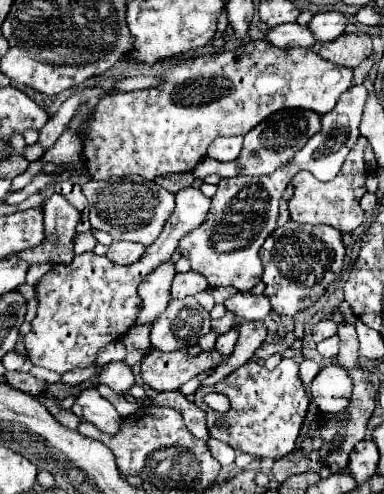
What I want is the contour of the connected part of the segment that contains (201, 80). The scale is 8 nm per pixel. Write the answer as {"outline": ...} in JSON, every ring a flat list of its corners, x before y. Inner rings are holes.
{"outline":[[249,40,245,48,205,54,185,62,169,64,163,72,163,78,167,82,157,88,111,94,95,106,97,120,81,134,83,152,87,156,85,164,93,180,107,180,109,176,129,174,141,174,145,180,153,180,173,172,189,172,199,160,205,158,213,138,233,134,245,136,269,114,279,110,311,110,323,116,331,112,339,96,353,82,353,72,329,64,309,48,279,50,265,44,265,40]]}

